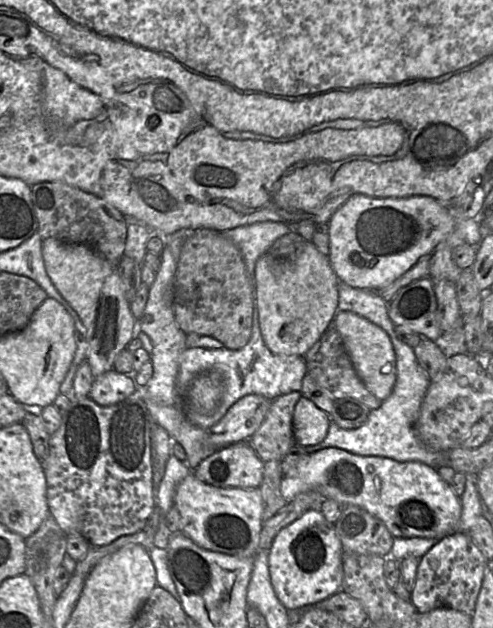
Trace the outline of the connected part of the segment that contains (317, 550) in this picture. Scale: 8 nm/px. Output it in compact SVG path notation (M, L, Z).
M310 509L301 517L282 529L269 549L269 573L274 592L288 610L292 611L314 605L339 593L343 581L343 549L334 524L329 523L319 509Z

